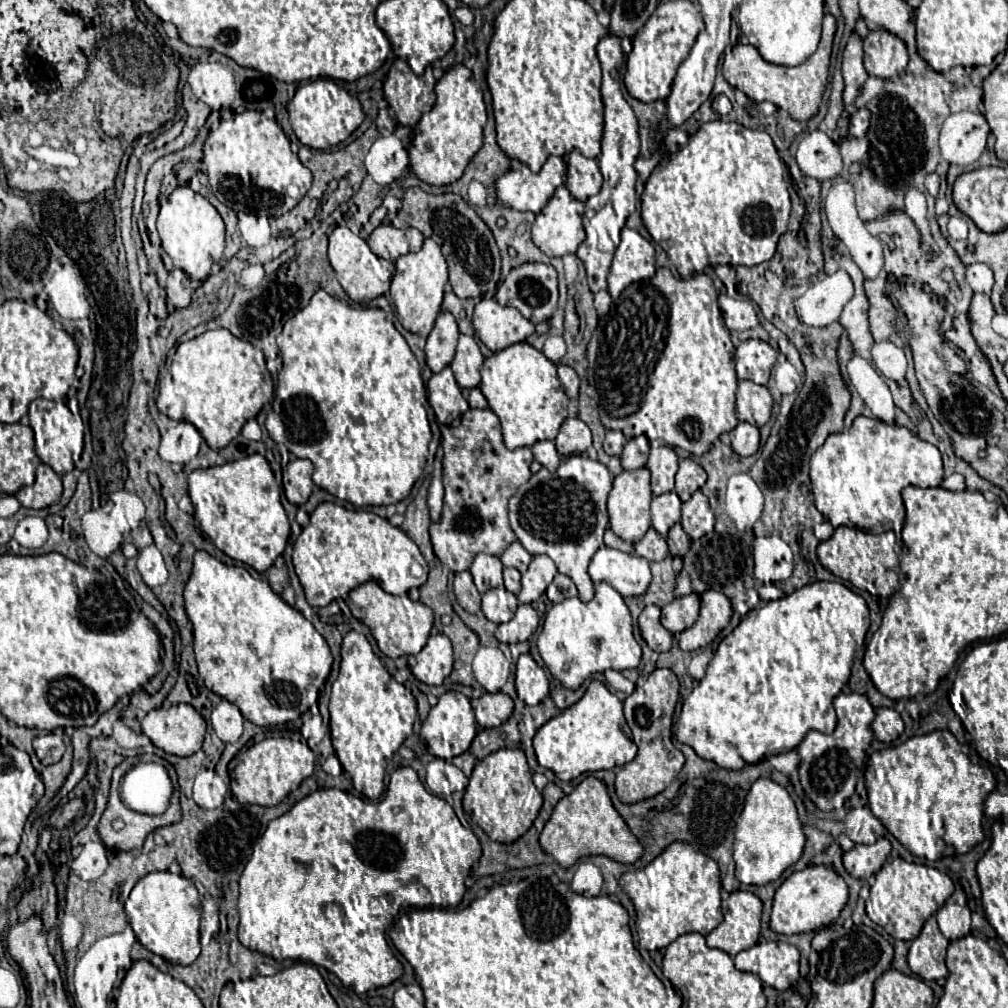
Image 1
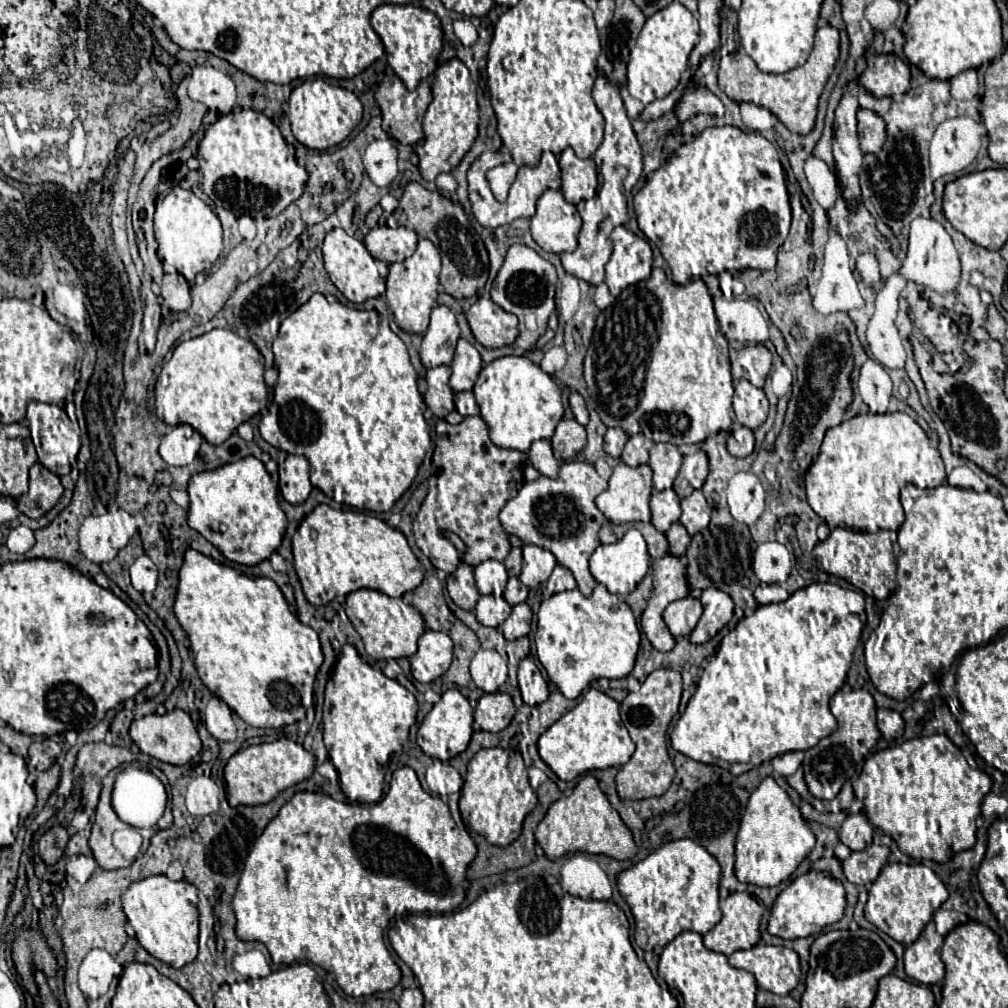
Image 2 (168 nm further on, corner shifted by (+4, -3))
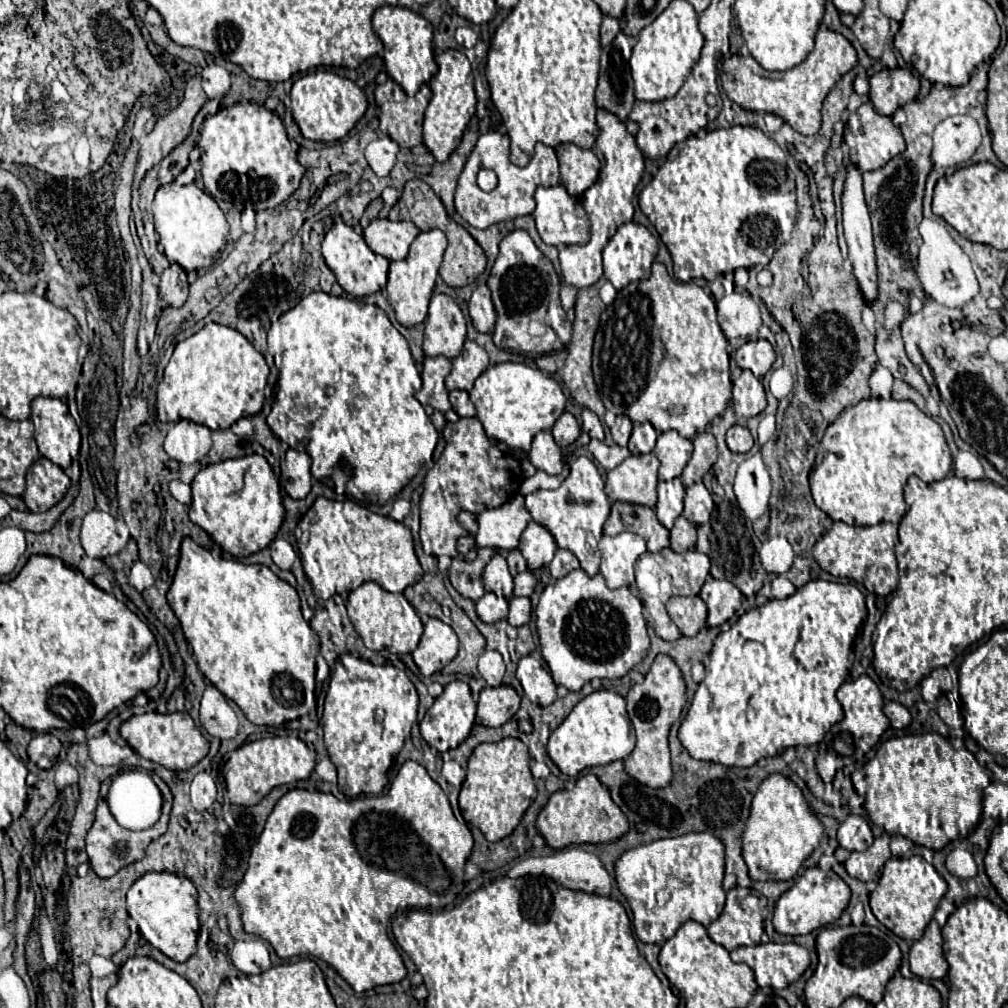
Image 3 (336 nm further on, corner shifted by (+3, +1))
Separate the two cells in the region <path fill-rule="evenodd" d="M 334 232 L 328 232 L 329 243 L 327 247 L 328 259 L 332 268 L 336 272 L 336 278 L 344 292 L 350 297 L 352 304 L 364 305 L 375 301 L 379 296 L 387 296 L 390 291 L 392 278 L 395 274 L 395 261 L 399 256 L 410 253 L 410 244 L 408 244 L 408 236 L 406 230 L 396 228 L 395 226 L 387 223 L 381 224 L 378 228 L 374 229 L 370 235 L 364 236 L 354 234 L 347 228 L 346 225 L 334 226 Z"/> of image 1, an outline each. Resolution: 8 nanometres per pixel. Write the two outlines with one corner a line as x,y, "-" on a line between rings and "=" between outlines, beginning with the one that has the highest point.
387,223
381,224
370,235
365,236
370,250
386,260
396,261
399,256
410,253
406,230
=
346,225
334,226
334,232
328,232
328,259
336,272
336,278
352,304
364,305
375,301
379,296
387,296
395,274
395,261
380,258
374,254
364,236
354,234

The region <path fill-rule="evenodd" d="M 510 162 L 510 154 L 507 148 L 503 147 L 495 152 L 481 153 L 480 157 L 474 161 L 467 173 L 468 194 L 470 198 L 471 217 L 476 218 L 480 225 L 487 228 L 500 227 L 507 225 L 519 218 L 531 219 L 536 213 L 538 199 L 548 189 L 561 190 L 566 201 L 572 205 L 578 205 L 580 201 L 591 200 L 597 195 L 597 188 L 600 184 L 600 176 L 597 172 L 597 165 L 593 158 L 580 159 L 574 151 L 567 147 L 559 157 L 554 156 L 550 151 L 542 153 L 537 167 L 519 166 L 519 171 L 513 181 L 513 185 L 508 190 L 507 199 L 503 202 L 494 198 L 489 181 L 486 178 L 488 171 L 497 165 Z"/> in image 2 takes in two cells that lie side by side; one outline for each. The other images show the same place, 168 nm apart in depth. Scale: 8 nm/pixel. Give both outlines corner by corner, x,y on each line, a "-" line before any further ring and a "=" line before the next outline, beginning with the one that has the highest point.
503,147
495,152
481,153
480,157
474,161
467,173
468,194
470,198
471,217
476,218
480,225
487,228
500,227
507,225
519,218
531,219
536,213
536,204
538,199
548,189
561,190
561,171
558,163
558,157
550,151
542,153
539,165
537,167
519,166
519,171
513,181
513,185
508,190
507,199
503,202
497,201
494,198
489,181
486,178
488,171
492,170
497,165
502,165
510,162
510,154
507,148
=
567,147
558,157
561,171
561,191
566,201
578,205
597,195
600,176
593,158
580,159

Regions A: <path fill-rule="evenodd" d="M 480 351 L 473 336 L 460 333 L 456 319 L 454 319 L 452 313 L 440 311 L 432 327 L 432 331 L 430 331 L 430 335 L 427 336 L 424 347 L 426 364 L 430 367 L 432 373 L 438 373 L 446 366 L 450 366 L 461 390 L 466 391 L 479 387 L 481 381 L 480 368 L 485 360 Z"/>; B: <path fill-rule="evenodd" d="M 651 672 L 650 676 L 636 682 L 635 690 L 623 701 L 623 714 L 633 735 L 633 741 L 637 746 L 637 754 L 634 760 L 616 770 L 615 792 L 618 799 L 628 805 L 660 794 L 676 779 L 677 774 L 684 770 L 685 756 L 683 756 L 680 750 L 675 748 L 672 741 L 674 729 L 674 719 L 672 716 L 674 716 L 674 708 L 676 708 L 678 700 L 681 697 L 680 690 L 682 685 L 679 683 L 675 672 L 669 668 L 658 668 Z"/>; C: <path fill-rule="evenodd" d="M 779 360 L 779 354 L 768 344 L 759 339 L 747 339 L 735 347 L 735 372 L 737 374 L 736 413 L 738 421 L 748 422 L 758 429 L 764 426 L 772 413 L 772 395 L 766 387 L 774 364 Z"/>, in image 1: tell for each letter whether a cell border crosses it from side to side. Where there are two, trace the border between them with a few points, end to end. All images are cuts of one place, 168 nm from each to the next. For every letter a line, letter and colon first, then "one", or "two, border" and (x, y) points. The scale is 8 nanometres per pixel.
A: two, border (461, 334), (457, 339), (455, 353), (449, 365)
B: one
C: two, border (738, 380), (751, 379), (758, 384), (765, 385)

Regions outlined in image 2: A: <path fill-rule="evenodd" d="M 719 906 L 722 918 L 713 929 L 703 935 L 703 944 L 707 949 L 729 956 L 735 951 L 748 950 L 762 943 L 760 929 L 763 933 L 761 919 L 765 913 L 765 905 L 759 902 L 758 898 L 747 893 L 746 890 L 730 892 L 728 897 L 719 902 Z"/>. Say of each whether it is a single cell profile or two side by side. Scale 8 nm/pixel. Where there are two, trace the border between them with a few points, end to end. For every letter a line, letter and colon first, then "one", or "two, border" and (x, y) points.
A: one

